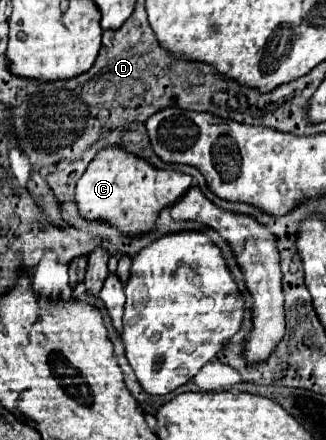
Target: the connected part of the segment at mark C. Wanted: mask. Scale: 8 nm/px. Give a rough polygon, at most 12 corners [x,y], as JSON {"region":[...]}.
{"region":[[123,145],[97,151],[75,187],[85,219],[155,229],[191,175]]}

